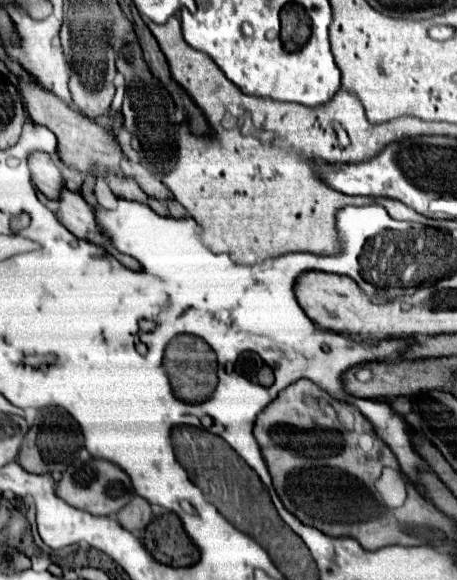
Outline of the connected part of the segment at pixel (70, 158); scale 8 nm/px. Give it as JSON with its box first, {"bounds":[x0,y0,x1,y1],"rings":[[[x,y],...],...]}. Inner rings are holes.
{"bounds":[18,75,126,177],"rings":[[[20,75],[18,77],[18,89],[22,93],[22,99],[26,103],[26,111],[32,119],[34,125],[42,125],[48,127],[56,139],[58,139],[58,157],[70,167],[76,169],[80,173],[88,173],[90,167],[94,165],[96,177],[104,177],[108,173],[122,173],[122,159],[126,159],[118,139],[104,129],[98,121],[86,117],[84,113],[78,113],[74,109],[70,109],[62,99],[58,99],[52,91],[44,89],[36,79],[32,79],[30,75]]]}

